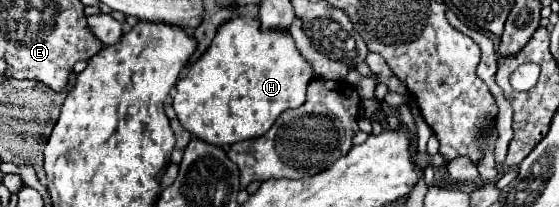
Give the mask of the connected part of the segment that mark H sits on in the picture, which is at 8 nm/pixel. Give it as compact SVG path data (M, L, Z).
M235 16L217 28L217 34L205 54L189 68L187 76L177 82L173 108L181 126L195 138L211 142L215 146L235 144L263 136L283 110L301 106L305 102L305 88L311 78L313 70L295 48L291 34L285 34L281 30L261 32L259 20L253 20L249 16Z

